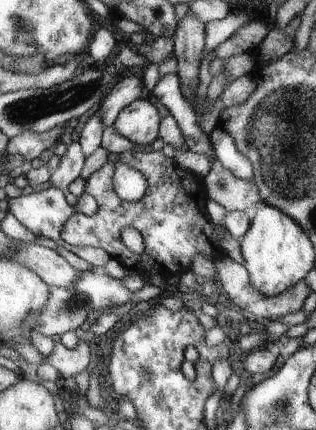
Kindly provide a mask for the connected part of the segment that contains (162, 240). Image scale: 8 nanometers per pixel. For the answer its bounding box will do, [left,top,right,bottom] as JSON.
[61,150,231,280]

